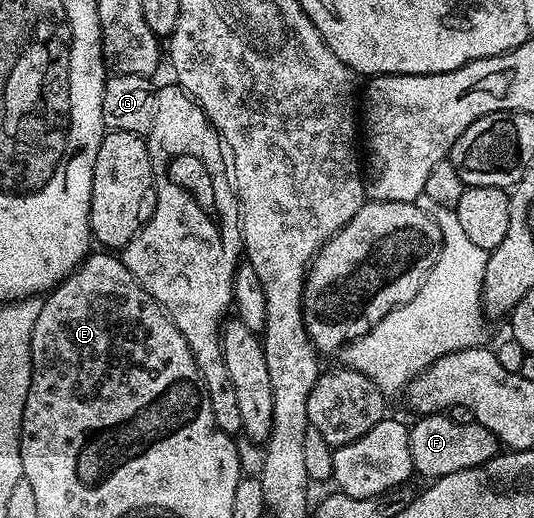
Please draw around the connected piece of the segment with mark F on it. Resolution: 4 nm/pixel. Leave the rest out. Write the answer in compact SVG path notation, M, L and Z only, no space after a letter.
M444 413L427 414L409 426L409 443L413 469L425 480L451 476L451 472L463 472L467 468L481 466L499 452L497 436L486 426L473 421L471 424L455 424Z

